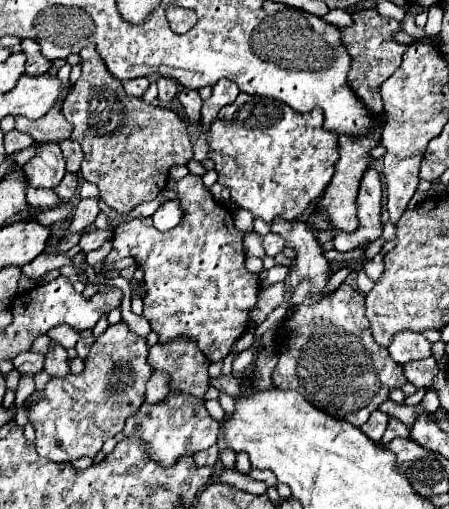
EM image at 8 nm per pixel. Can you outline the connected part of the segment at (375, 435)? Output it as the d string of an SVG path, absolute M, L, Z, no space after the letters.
M374 411L374 415L370 415L370 419L360 427L374 443L380 443L384 431L386 431L386 423L388 423L388 415L382 411Z

